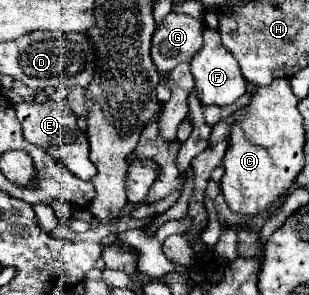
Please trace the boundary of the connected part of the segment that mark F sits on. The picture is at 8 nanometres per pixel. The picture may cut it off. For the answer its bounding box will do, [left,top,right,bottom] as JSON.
[189,26,247,108]

